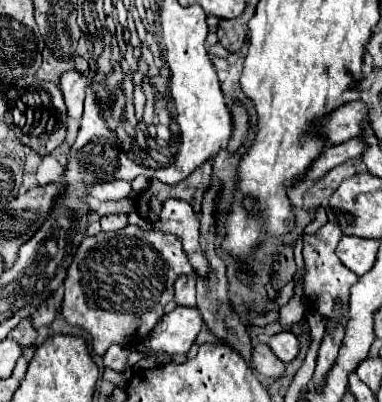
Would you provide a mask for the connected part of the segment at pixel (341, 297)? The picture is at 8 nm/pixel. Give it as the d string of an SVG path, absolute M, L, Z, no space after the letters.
M326 223L324 227L320 227L318 233L314 233L314 235L302 237L304 263L306 263L306 275L304 275L304 281L302 281L302 291L304 291L304 297L306 297L308 309L318 311L326 319L332 319L336 305L340 305L342 317L344 317L344 321L348 321L350 287L358 281L358 275L350 273L350 269L346 269L336 255L336 245L338 245L340 239L342 239L342 231L332 223Z

